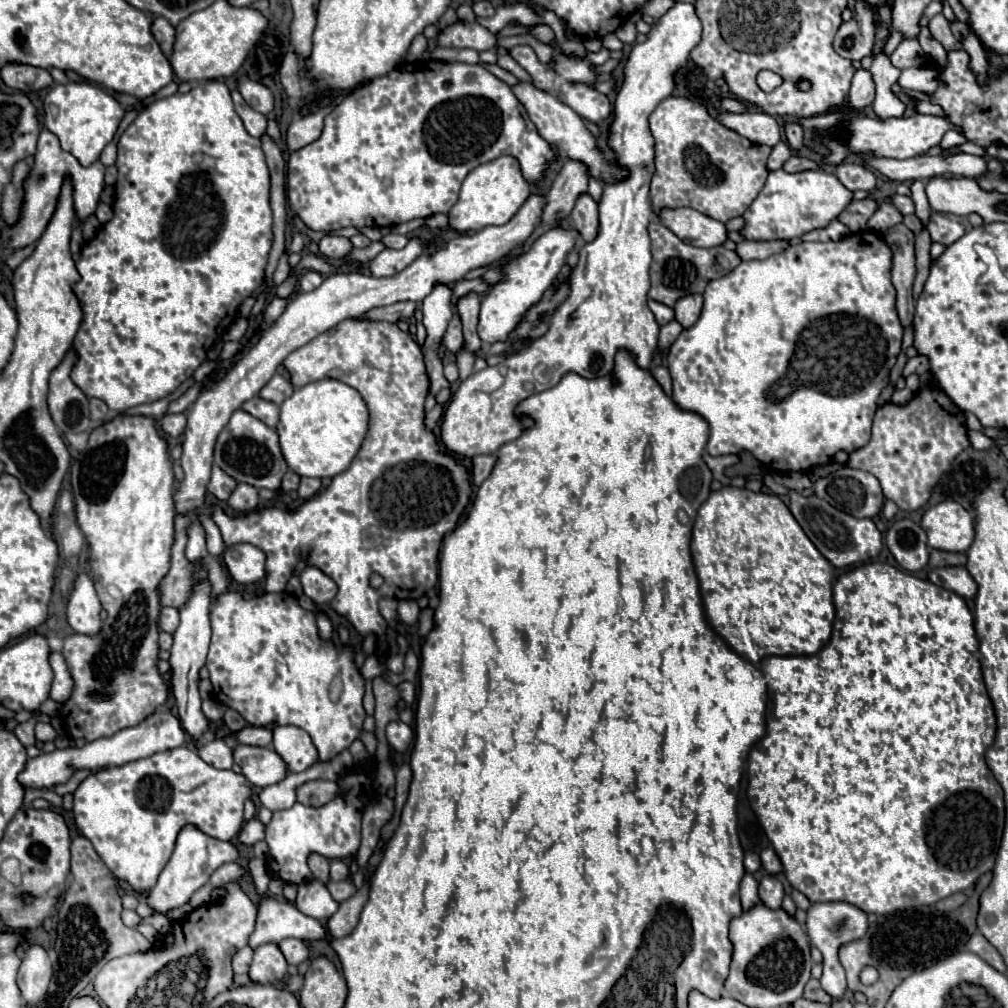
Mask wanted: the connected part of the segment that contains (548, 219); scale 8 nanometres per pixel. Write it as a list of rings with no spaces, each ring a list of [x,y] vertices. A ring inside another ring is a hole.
[[[567,161],[551,183],[551,189],[547,191],[547,203],[543,207],[541,223],[523,243],[523,253],[527,253],[543,233],[559,227],[561,221],[571,215],[575,201],[583,193],[587,193],[587,169],[577,161]]]

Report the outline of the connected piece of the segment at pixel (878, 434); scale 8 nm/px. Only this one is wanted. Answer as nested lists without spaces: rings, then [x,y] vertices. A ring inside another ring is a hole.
[[[933,381],[903,407],[885,403],[873,419],[871,439],[865,447],[849,455],[847,465],[873,473],[883,489],[883,495],[897,503],[903,511],[915,511],[929,499],[929,489],[949,469],[953,459],[969,447],[963,411]]]

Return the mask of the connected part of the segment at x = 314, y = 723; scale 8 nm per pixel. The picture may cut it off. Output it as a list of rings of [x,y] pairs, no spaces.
[[[225,591],[217,595],[211,609],[213,637],[207,655],[207,669],[211,673],[215,699],[235,709],[249,725],[295,725],[305,729],[311,735],[321,761],[335,757],[341,753],[341,749],[349,749],[361,733],[363,721],[367,717],[363,709],[365,679],[355,665],[355,651],[351,647],[337,649],[333,641],[321,639],[315,615],[303,609],[295,595],[285,591],[263,593],[253,599],[243,599],[243,595],[237,591]]]

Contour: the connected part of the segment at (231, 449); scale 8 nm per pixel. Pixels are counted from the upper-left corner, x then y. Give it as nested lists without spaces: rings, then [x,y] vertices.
[[[237,409],[225,429],[217,437],[215,445],[215,463],[229,473],[237,483],[247,483],[257,489],[279,489],[281,479],[287,473],[287,463],[279,449],[279,435],[275,429],[267,427],[263,421],[255,419],[253,415]]]

